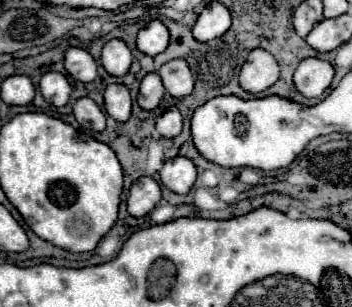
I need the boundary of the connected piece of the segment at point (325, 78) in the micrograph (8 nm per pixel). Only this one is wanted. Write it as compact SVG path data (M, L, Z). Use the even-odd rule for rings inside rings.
M305 58L293 74L295 88L305 98L319 98L329 88L331 80L333 80L333 66L319 58Z

